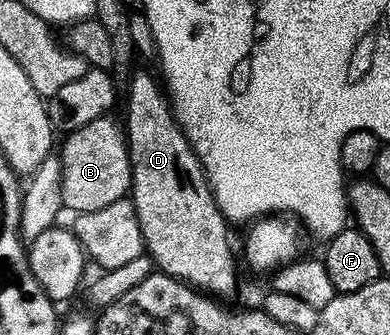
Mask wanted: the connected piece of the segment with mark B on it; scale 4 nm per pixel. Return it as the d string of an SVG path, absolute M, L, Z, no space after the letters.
M114 116L97 118L84 128L71 130L62 146L62 205L75 215L108 208L130 193L130 149L126 147L123 123Z

